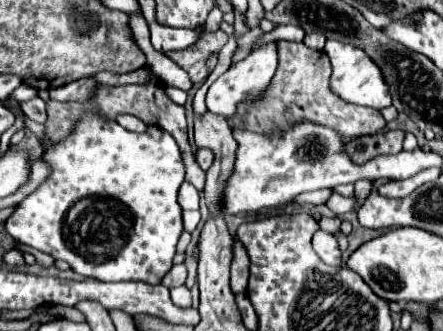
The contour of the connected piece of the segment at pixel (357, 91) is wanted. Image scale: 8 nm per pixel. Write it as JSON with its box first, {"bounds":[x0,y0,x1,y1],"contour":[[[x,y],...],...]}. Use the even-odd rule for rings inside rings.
{"bounds":[325,39,391,109],"contour":[[[329,39],[325,45],[325,53],[331,57],[331,65],[333,65],[333,75],[331,75],[331,91],[337,93],[341,99],[355,103],[355,105],[365,105],[365,107],[373,107],[373,109],[383,109],[391,105],[391,95],[387,89],[387,83],[383,81],[381,69],[371,61],[371,57],[367,57],[367,53],[363,53],[359,47]]]}

